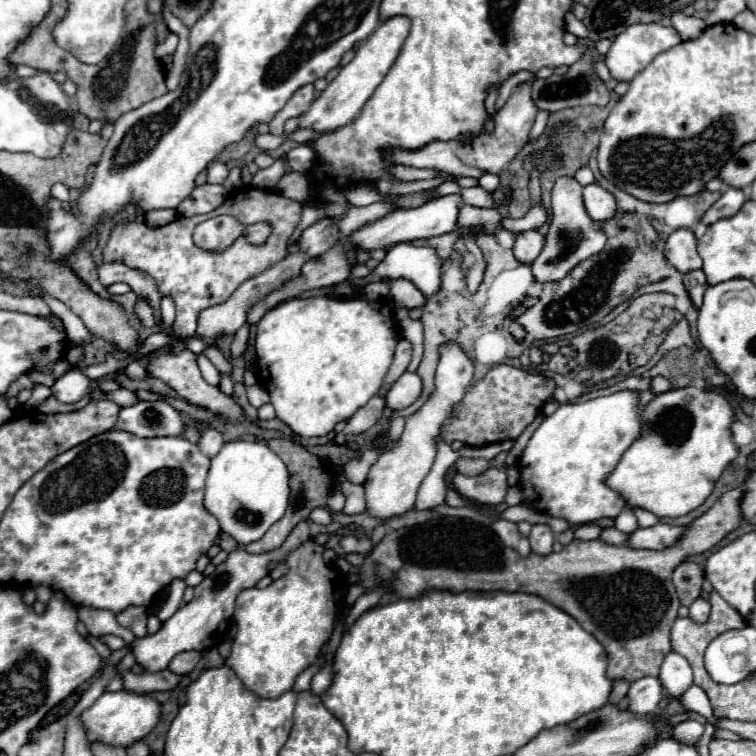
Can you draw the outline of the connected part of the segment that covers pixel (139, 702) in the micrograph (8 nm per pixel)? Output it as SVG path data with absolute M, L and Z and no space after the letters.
M131 691L103 693L87 711L83 711L83 723L87 723L87 731L91 731L91 739L99 735L99 739L107 739L107 743L123 743L129 747L135 739L143 739L159 721L161 703L151 695L139 695Z

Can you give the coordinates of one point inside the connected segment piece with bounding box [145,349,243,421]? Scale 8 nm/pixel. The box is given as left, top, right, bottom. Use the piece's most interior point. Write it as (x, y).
(179, 370)

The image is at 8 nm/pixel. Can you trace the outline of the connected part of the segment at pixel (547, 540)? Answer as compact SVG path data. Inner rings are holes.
M533 525L533 531L529 533L531 551L537 555L549 555L553 545L553 531L549 525Z

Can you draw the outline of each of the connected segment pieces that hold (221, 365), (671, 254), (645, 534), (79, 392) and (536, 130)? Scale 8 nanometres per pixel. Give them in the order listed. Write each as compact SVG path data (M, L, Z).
M207 345L207 347L205 347L205 355L207 355L207 359L209 359L221 373L229 373L229 371L231 371L229 361L223 357L223 353L221 353L215 345Z
M677 229L669 235L669 239L665 243L665 257L679 273L689 273L693 269L701 269L703 261L699 259L695 245L697 245L697 239L695 239L693 231Z
M657 523L653 527L633 531L627 545L635 547L635 549L667 549L667 547L673 547L683 537L685 529L687 527Z
M79 369L67 371L59 381L51 387L53 397L61 403L77 403L81 397L85 397L93 387L93 379L83 375Z
M539 111L536 117L533 129L531 129L531 141L537 141L539 135L545 131L550 113L547 111Z

